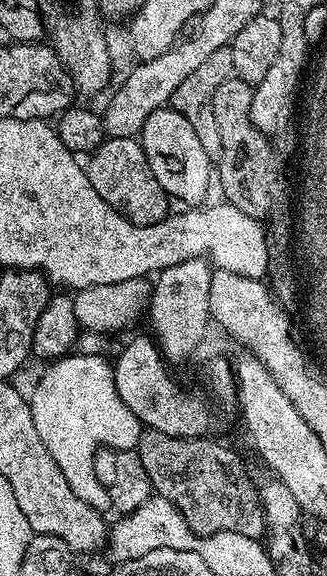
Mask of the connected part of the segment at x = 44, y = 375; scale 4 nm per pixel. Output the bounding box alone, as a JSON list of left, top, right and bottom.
[30,353,142,512]

